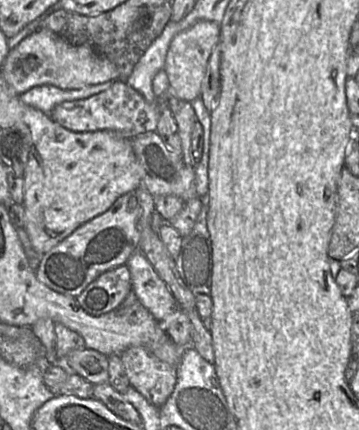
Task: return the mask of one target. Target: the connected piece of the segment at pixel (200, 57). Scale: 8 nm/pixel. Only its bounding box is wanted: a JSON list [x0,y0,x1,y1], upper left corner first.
[164,20,220,102]

